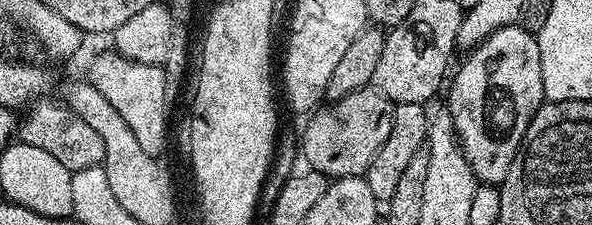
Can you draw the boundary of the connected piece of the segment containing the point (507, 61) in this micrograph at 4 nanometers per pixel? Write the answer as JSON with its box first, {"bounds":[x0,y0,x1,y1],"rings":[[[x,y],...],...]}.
{"bounds":[445,23,545,186],"rings":[[[513,23],[508,28],[497,30],[492,36],[482,40],[475,48],[470,49],[468,56],[471,57],[456,72],[454,69],[450,77],[449,87],[446,89],[448,92],[445,108],[453,118],[459,146],[473,170],[476,181],[479,184],[498,186],[509,174],[509,166],[513,166],[513,158],[523,144],[523,135],[531,125],[531,119],[545,103],[541,82],[541,50],[536,33],[527,31],[518,23]]]}

